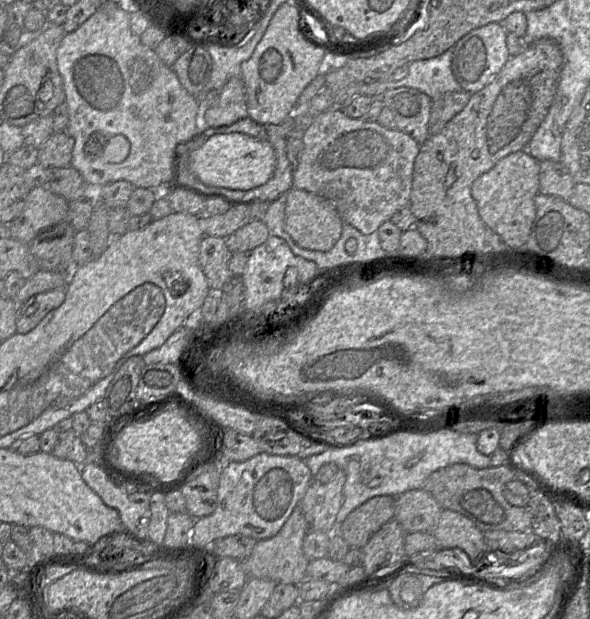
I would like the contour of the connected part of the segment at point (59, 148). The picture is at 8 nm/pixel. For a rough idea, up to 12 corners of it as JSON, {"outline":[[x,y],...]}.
{"outline":[[53,132],[37,148],[44,168],[71,165],[73,138]]}

